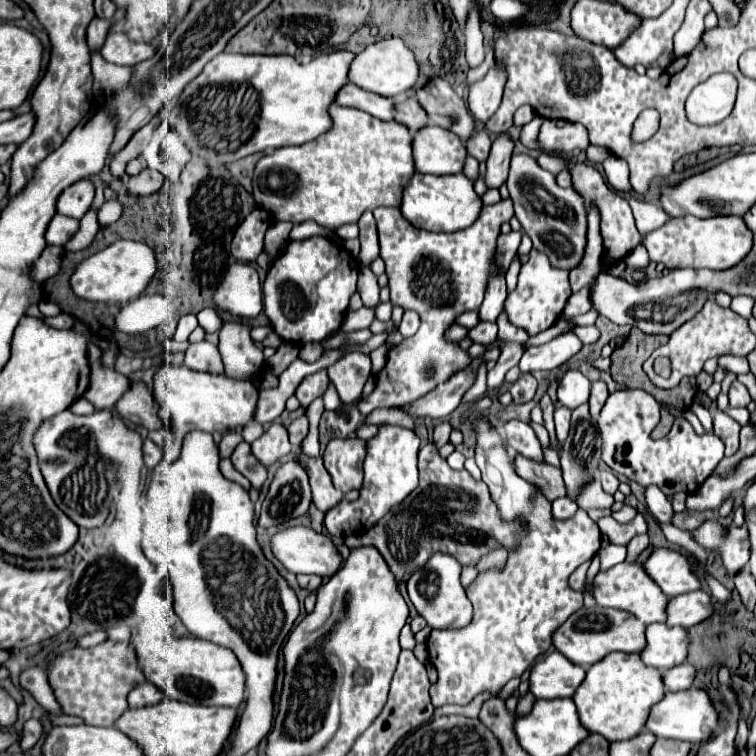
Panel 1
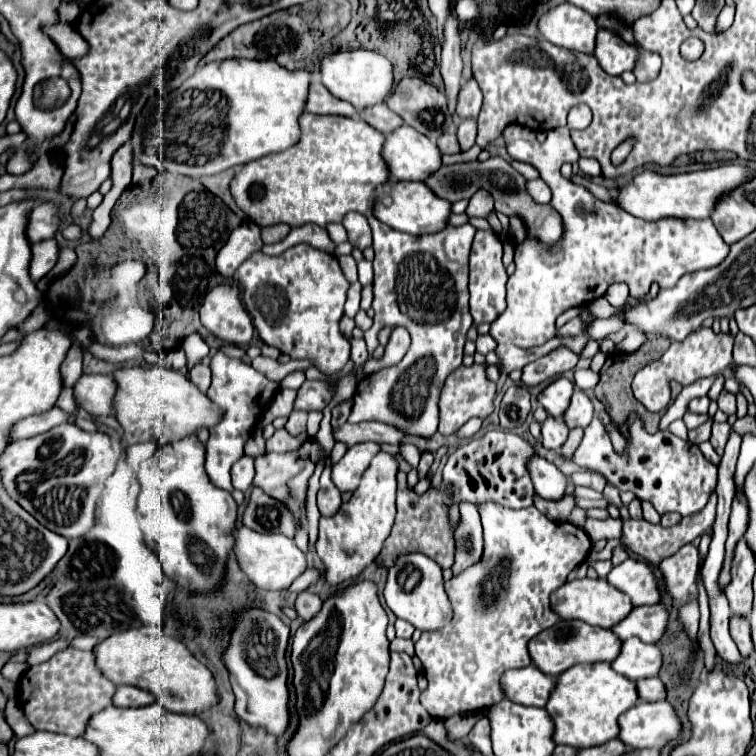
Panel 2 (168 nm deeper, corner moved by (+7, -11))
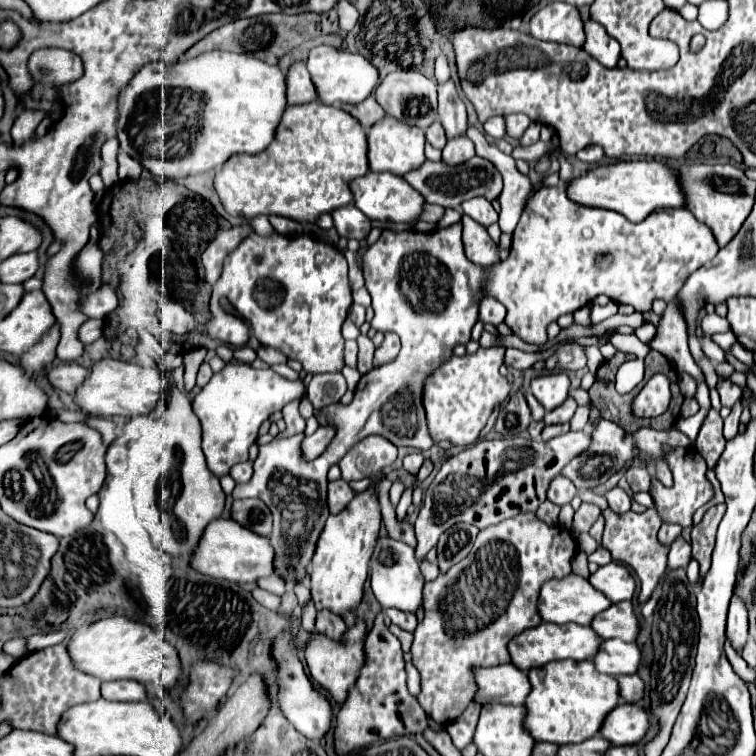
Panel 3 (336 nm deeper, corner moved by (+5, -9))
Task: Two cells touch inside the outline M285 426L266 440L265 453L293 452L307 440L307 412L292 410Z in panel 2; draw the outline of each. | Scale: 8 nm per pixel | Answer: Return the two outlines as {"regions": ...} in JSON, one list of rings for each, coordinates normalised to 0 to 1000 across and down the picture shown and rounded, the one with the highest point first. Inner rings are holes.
{"regions":[[[[386,542],[377,563],[378,570],[388,578],[406,574],[406,545]]],[[[378,566],[366,567],[364,573],[352,582],[351,599],[381,599],[397,594],[397,590],[406,582],[406,574],[393,578],[384,575]]]]}

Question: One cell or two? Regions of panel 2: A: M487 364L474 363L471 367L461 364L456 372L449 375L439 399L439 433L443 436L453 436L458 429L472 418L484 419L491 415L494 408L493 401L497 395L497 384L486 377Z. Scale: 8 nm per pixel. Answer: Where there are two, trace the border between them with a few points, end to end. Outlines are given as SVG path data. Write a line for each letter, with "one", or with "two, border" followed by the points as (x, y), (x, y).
A: one

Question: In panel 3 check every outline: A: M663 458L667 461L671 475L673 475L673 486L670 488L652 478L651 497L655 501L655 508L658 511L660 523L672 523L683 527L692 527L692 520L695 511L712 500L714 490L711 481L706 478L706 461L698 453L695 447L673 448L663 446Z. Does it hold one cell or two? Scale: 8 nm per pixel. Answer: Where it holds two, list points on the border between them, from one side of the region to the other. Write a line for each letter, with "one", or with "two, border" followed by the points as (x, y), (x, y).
A: one

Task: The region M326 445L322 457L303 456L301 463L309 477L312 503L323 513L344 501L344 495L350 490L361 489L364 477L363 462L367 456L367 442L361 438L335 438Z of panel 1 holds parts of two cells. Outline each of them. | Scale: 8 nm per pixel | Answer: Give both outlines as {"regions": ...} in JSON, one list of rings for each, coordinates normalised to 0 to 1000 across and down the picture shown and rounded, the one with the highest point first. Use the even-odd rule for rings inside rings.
{"regions":[[[[443,579],[431,587],[430,598],[426,602],[429,615],[435,623],[443,646],[447,646],[455,655],[463,648],[478,647],[481,623],[480,611],[485,603],[485,585],[478,579]]],[[[401,603],[398,616],[406,623],[413,649],[413,665],[421,675],[430,679],[456,661],[454,651],[443,646],[426,604]]]]}

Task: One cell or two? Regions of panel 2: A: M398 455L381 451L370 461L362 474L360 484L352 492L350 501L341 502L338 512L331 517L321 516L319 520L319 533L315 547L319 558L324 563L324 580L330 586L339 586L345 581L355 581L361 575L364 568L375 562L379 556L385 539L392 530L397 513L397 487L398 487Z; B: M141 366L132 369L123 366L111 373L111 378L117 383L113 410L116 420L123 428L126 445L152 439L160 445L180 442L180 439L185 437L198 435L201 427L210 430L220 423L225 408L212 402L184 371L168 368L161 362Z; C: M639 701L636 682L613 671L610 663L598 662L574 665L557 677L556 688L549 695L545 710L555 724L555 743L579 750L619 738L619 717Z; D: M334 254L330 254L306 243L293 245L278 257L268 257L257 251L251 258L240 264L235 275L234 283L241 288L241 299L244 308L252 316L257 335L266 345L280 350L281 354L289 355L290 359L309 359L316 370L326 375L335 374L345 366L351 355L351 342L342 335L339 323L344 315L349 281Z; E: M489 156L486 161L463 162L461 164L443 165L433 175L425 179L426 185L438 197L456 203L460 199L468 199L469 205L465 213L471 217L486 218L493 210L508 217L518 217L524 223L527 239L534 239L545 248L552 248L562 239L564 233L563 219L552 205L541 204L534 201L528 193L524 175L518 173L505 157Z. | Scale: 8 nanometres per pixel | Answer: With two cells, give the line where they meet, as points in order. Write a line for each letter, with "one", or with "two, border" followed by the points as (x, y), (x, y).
A: one
B: one
C: one
D: one
E: two, border (468, 199), (477, 190), (484, 188), (491, 195), (495, 209)

